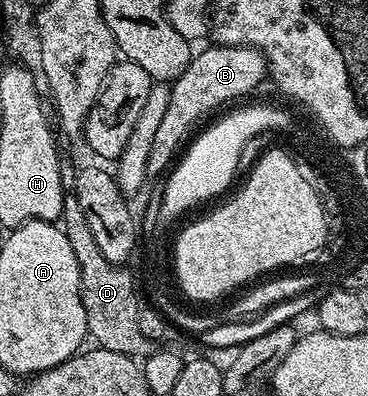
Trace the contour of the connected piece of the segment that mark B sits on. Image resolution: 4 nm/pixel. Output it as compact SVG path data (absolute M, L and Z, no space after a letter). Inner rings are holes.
M220 44L210 47L204 52L196 51L186 70L171 84L169 107L161 117L161 123L149 153L148 173L155 174L163 171L166 173L169 165L180 155L181 149L200 127L199 120L205 119L214 108L219 108L230 100L239 100L242 96L249 95L263 79L265 81L268 79L267 59L257 49L244 44L241 46Z

